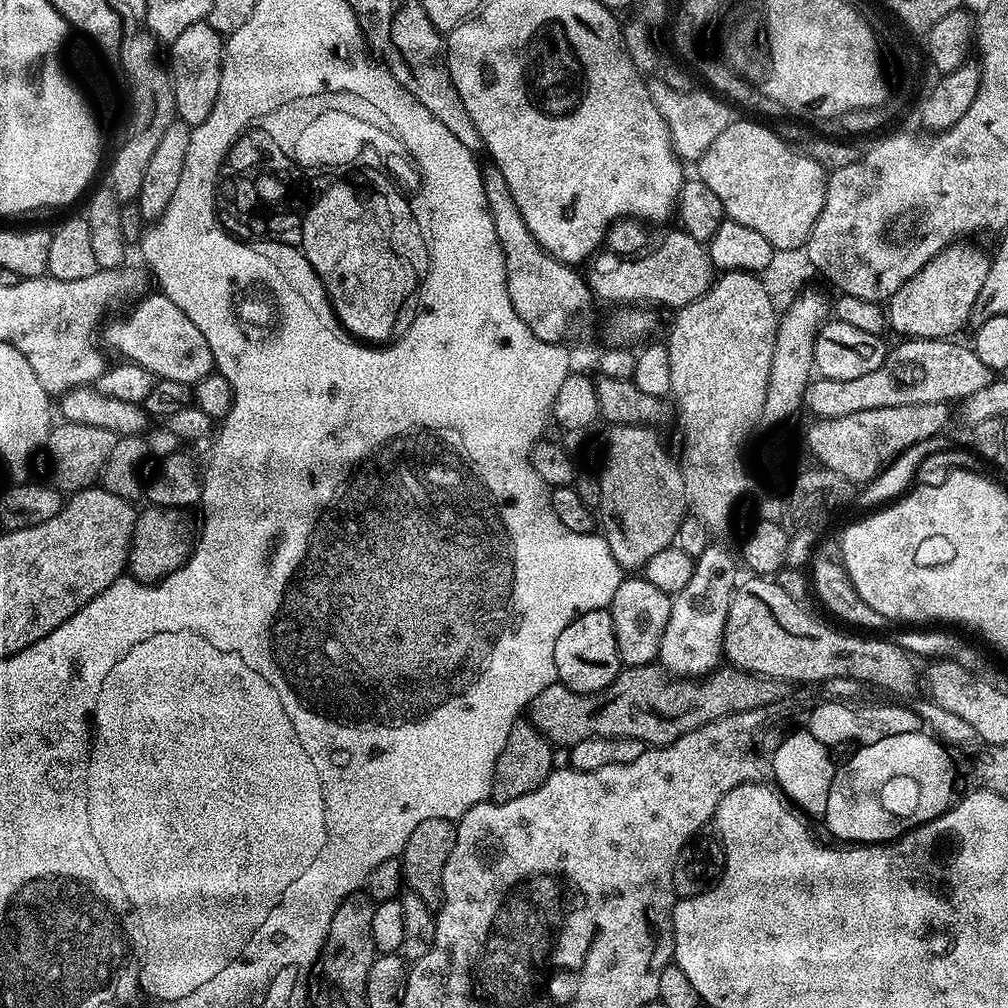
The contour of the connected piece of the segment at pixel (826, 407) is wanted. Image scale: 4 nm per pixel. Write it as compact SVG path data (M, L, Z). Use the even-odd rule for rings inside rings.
M904 338L899 341L900 345L889 347L888 356L878 366L878 370L870 370L870 374L862 374L862 378L850 378L849 380L825 380L823 378L813 379L804 392L805 409L816 415L820 420L830 418L842 418L848 414L858 414L860 410L878 410L882 406L910 406L918 402L949 402L967 401L969 396L978 394L984 386L991 383L994 373L987 368L978 358L978 354L968 345L955 344L952 338L943 340L914 340Z

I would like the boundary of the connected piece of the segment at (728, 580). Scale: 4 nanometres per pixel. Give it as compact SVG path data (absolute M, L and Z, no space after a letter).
M710 542L706 550L695 557L695 562L690 582L672 596L670 622L666 622L666 634L662 634L660 643L659 663L673 674L707 674L721 663L724 656L724 627L730 598L738 583L738 556L726 545Z

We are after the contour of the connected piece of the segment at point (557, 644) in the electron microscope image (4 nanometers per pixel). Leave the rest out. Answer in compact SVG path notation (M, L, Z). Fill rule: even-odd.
M599 608L574 618L554 642L554 666L557 681L575 692L597 692L610 686L622 671L611 611Z

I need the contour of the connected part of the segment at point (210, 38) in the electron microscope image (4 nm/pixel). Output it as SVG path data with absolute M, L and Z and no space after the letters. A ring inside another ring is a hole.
M207 20L194 22L194 26L186 26L186 30L178 34L178 38L170 41L172 53L169 54L168 60L166 56L166 64L172 78L176 115L191 129L206 122L210 110L214 110L220 85L220 65L224 62L225 43L225 37L217 33Z

